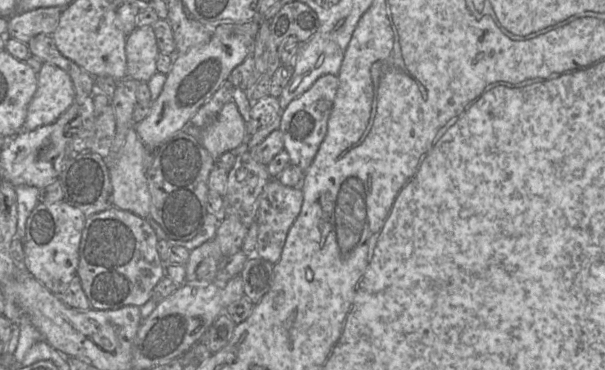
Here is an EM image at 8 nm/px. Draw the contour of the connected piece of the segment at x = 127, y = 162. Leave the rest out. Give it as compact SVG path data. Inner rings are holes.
M131 128L118 154L113 157L110 154L104 161L109 167L113 207L146 219L150 217L151 196L143 165L144 146Z

